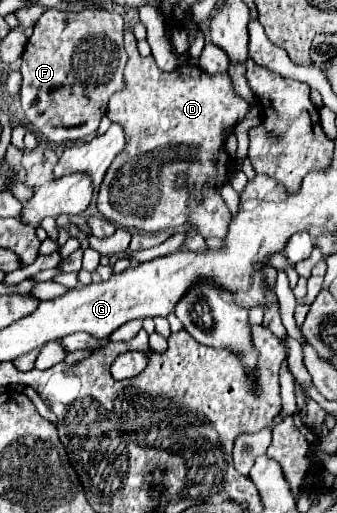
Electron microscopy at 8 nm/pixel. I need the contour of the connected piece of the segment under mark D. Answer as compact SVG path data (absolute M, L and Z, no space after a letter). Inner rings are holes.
M124 27L124 45L126 45L126 53L128 53L128 63L126 63L126 71L124 71L126 89L112 95L106 115L112 123L118 123L124 129L126 147L118 153L118 157L106 171L106 179L102 181L102 187L98 189L96 209L110 223L128 227L132 231L156 233L156 231L178 229L186 223L194 223L202 237L222 239L222 235L226 235L226 215L218 217L216 213L226 213L228 207L220 197L220 187L228 179L232 179L232 175L236 173L234 161L228 159L228 155L224 151L222 133L226 127L234 127L248 113L250 105L232 91L228 73L208 75L196 63L192 63L194 61L192 57L188 57L184 63L180 63L172 73L164 73L158 69L154 57L142 57L138 53L136 37L130 27ZM178 173L188 175L186 187L182 191L174 191L174 179L178 177ZM190 183L194 183L192 193L188 191ZM198 193L206 195L204 203L196 201Z

